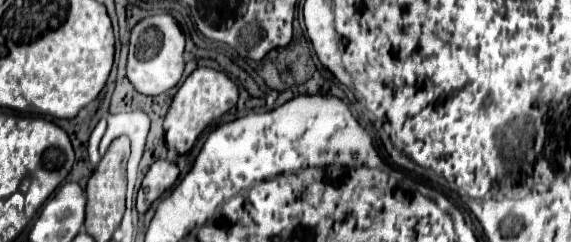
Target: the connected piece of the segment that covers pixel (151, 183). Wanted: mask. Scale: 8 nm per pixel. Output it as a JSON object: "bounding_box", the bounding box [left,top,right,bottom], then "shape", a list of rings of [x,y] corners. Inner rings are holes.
{"bounding_box":[136,161,178,213],"shape":[[[156,161],[142,181],[136,209],[140,213],[146,213],[148,207],[176,183],[176,179],[178,179],[178,167],[174,163]]]}

